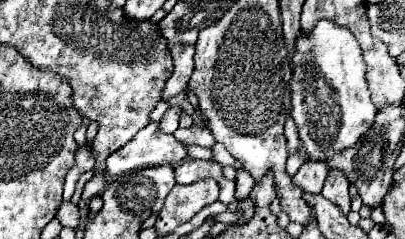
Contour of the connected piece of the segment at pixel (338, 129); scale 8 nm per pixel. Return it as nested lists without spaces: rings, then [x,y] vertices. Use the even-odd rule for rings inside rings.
[[[320,20],[312,34],[298,38],[292,76],[292,118],[310,160],[324,162],[332,154],[354,146],[374,124],[374,114],[376,108],[370,102],[366,64],[358,40],[350,30]]]

